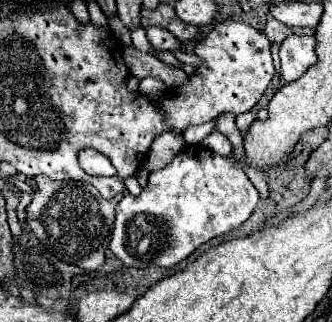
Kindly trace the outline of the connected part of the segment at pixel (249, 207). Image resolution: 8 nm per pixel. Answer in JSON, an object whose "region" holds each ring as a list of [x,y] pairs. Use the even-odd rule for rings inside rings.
{"region":[[[186,146],[180,154],[176,154],[176,158],[166,168],[150,174],[148,186],[142,190],[140,196],[126,194],[118,202],[110,250],[126,266],[134,266],[134,268],[146,268],[148,264],[164,266],[164,268],[176,266],[204,242],[222,236],[238,228],[242,222],[246,222],[252,210],[256,208],[258,198],[260,198],[258,190],[252,186],[248,176],[232,164],[230,158],[214,154],[208,148]]]}

